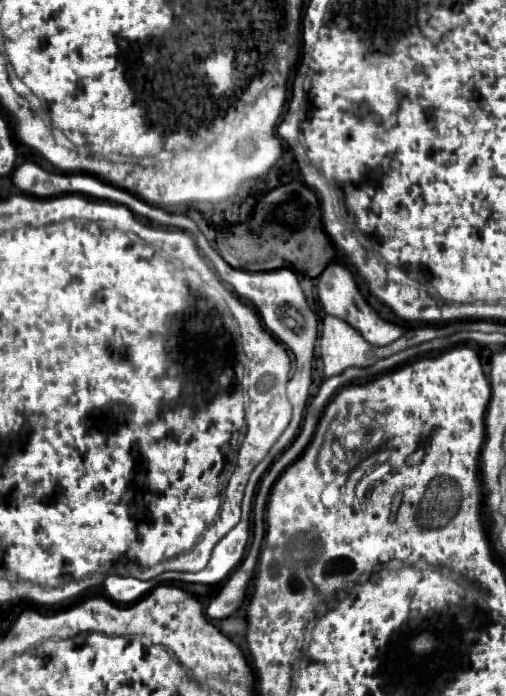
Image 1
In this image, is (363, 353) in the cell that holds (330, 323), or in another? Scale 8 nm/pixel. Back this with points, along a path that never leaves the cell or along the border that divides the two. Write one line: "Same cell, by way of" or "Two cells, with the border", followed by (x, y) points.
Same cell, by way of (336, 326)

